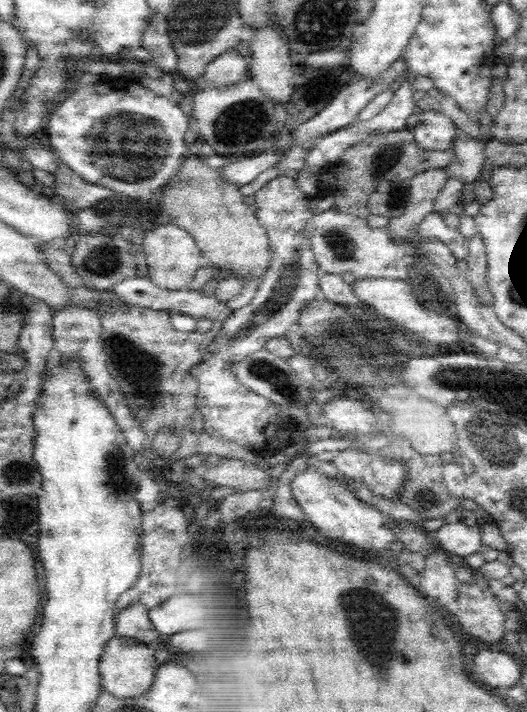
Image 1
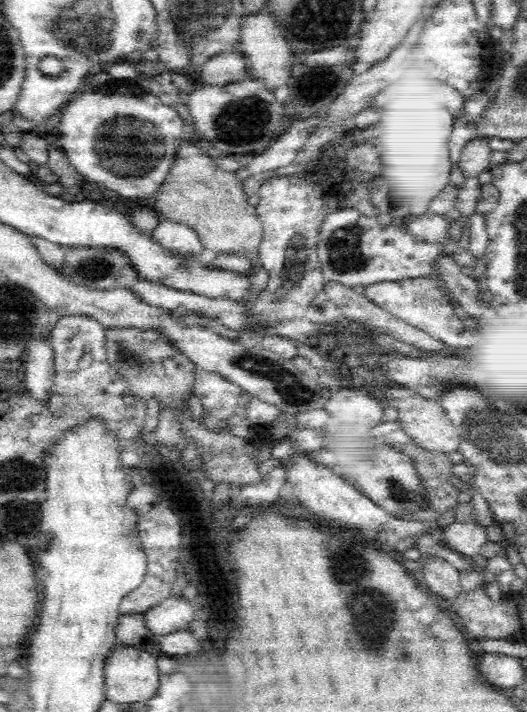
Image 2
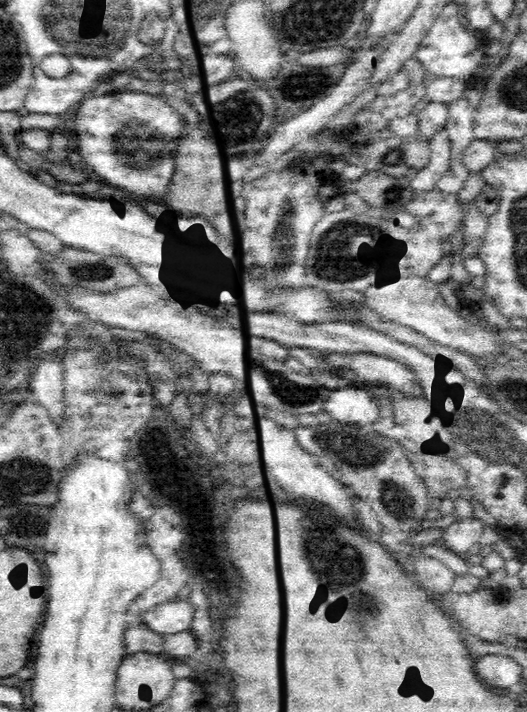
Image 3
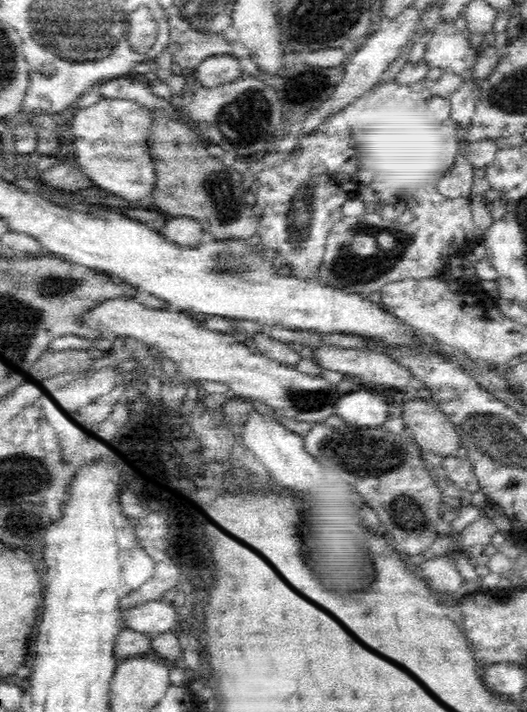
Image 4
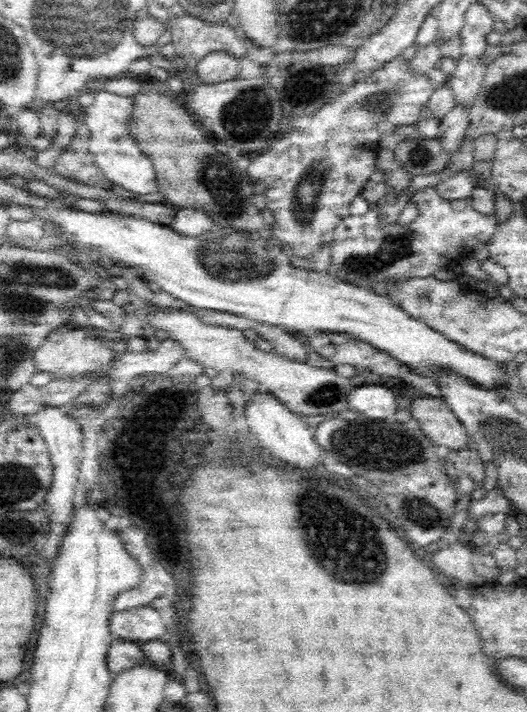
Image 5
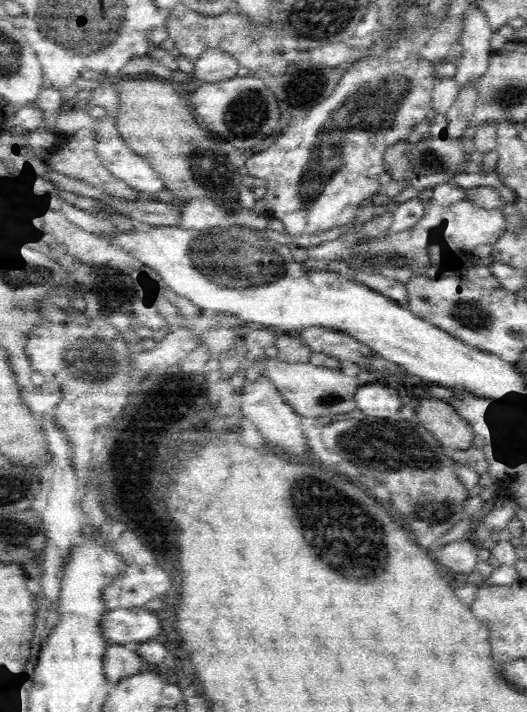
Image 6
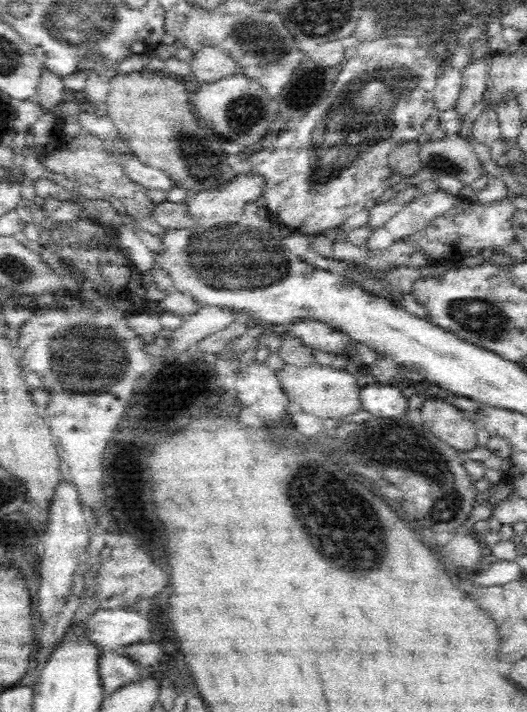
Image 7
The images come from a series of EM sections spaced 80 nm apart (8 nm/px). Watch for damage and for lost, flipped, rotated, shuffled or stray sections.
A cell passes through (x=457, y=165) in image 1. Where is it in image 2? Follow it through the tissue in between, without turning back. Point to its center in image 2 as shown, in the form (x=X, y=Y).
(x=475, y=158)

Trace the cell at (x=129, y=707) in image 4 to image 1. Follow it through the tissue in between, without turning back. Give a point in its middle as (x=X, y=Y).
(x=127, y=668)

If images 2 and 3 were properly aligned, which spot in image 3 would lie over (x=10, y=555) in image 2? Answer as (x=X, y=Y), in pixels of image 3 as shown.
(x=16, y=554)

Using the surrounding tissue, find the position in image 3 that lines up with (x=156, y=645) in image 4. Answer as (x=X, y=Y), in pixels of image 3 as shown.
(x=163, y=648)

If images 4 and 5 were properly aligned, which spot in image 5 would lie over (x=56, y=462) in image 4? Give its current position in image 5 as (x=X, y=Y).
(x=51, y=469)

